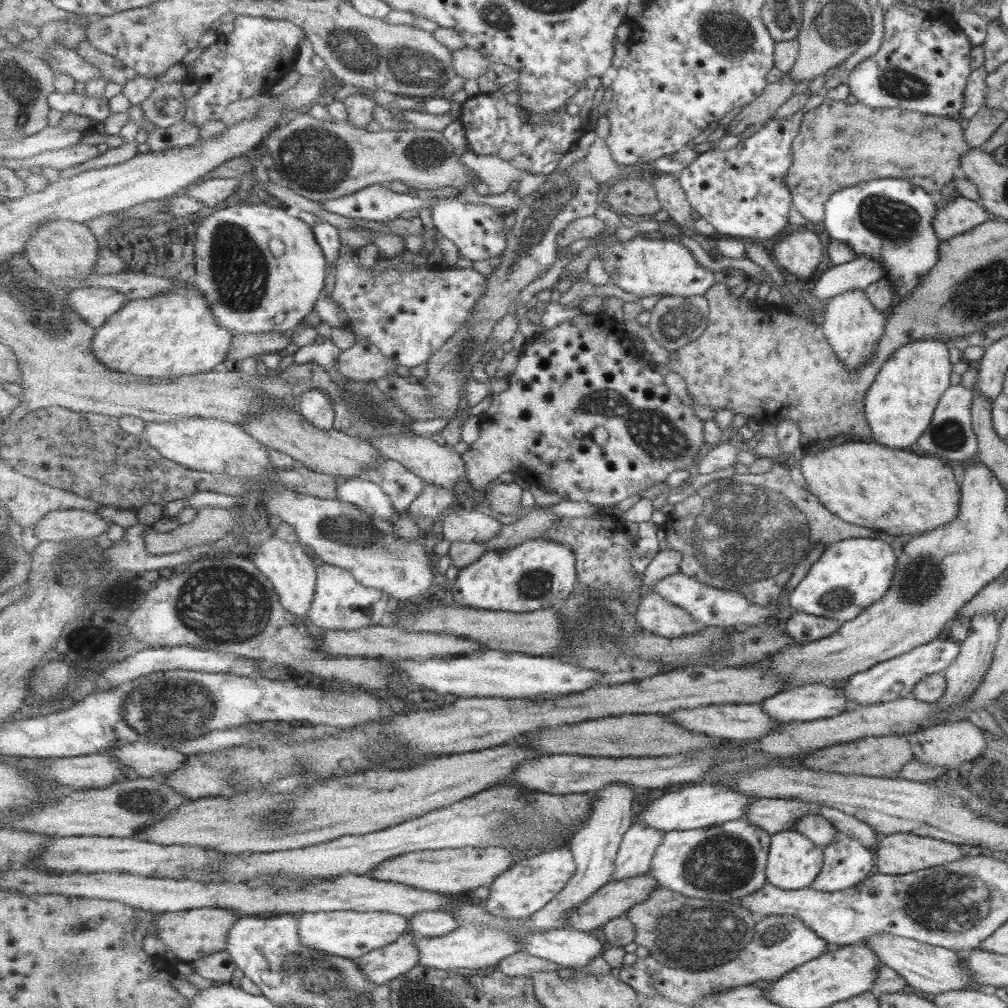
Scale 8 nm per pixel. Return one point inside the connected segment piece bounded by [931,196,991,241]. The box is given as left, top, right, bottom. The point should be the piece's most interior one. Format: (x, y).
(962, 214)

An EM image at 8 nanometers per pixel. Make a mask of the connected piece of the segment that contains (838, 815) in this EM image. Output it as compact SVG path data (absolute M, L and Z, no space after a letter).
M820 806L819 814L823 818L826 818L826 820L830 822L832 828L839 834L845 836L850 835L858 839L858 841L868 849L876 848L879 838L876 836L876 832L874 832L868 824L861 822L840 810L836 810L836 808Z

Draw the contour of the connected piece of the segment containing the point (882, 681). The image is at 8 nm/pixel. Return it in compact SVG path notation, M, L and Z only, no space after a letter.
M936 638L929 643L913 648L911 652L890 658L890 660L884 660L865 671L854 673L842 688L847 696L845 710L851 711L857 706L887 703L909 696L922 678L934 673L941 674L945 668L948 668L956 660L958 653L959 645L957 641Z

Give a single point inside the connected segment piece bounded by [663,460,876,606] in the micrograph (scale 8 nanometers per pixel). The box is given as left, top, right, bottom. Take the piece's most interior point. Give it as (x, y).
(749, 533)

